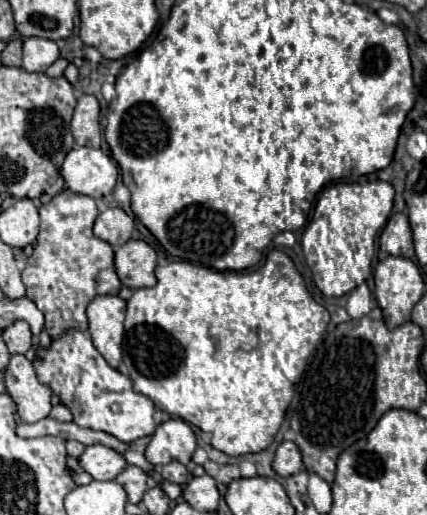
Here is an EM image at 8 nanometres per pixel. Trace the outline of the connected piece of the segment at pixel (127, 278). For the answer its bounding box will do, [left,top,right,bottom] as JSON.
[116,240,156,288]

